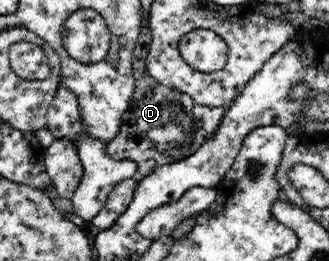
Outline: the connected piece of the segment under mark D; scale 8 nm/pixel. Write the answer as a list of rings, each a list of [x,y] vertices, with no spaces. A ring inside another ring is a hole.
[[[144,28],[138,37],[134,49],[133,77],[135,91],[130,107],[122,117],[119,133],[106,145],[108,154],[117,161],[129,159],[137,165],[133,177],[120,181],[109,194],[103,209],[89,222],[98,229],[108,229],[115,225],[118,217],[126,211],[133,199],[137,184],[155,168],[165,164],[174,164],[193,155],[206,140],[206,133],[199,117],[194,117],[194,101],[192,97],[161,85],[155,78],[147,77],[143,61],[146,59],[152,32]]]

